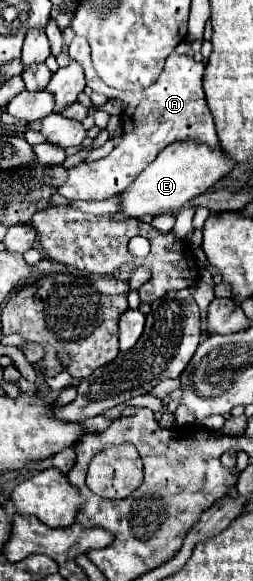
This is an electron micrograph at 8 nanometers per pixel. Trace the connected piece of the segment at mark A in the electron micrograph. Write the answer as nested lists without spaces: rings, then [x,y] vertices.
[[[75,36],[71,46],[69,46],[69,56],[75,58],[83,70],[85,70],[85,80],[87,86],[97,92],[105,94],[109,100],[117,98],[123,104],[123,136],[119,146],[113,148],[113,152],[101,160],[95,162],[81,162],[73,168],[67,170],[67,180],[63,182],[57,192],[67,198],[67,200],[107,200],[121,192],[123,188],[129,186],[129,182],[147,166],[153,162],[153,158],[167,148],[173,142],[183,142],[183,140],[193,140],[197,144],[207,144],[209,148],[219,146],[215,126],[213,126],[213,116],[207,108],[205,94],[203,94],[203,62],[195,62],[191,56],[181,56],[181,54],[171,54],[165,62],[165,68],[159,76],[159,80],[149,86],[147,90],[141,92],[123,92],[123,90],[113,90],[93,70],[91,64],[91,50],[85,38]]]

